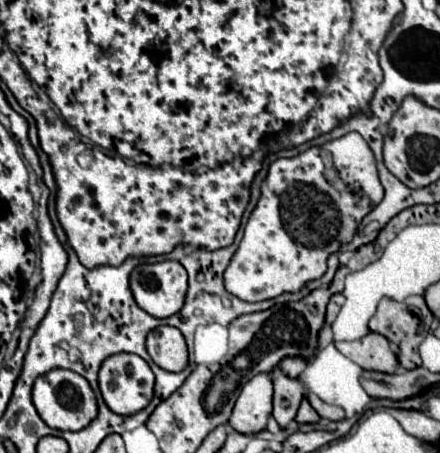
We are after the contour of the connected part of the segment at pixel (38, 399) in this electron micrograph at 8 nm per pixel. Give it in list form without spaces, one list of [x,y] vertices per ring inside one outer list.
[[[53,369],[41,375],[33,385],[33,405],[41,419],[59,431],[81,431],[97,417],[97,401],[91,385],[79,373],[69,369]]]

